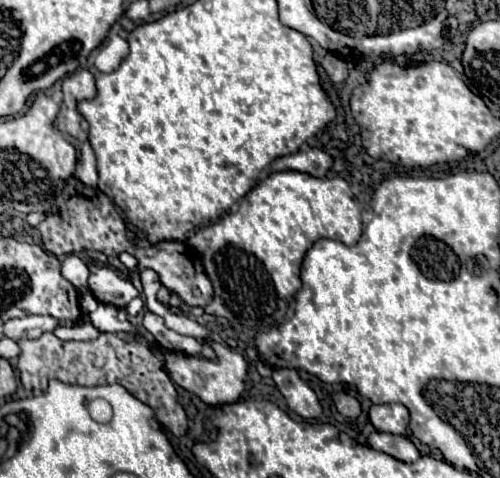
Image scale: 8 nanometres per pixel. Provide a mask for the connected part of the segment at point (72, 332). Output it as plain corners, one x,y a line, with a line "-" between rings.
82,323
76,327
56,327
52,333
62,341
90,341
100,335
90,323

